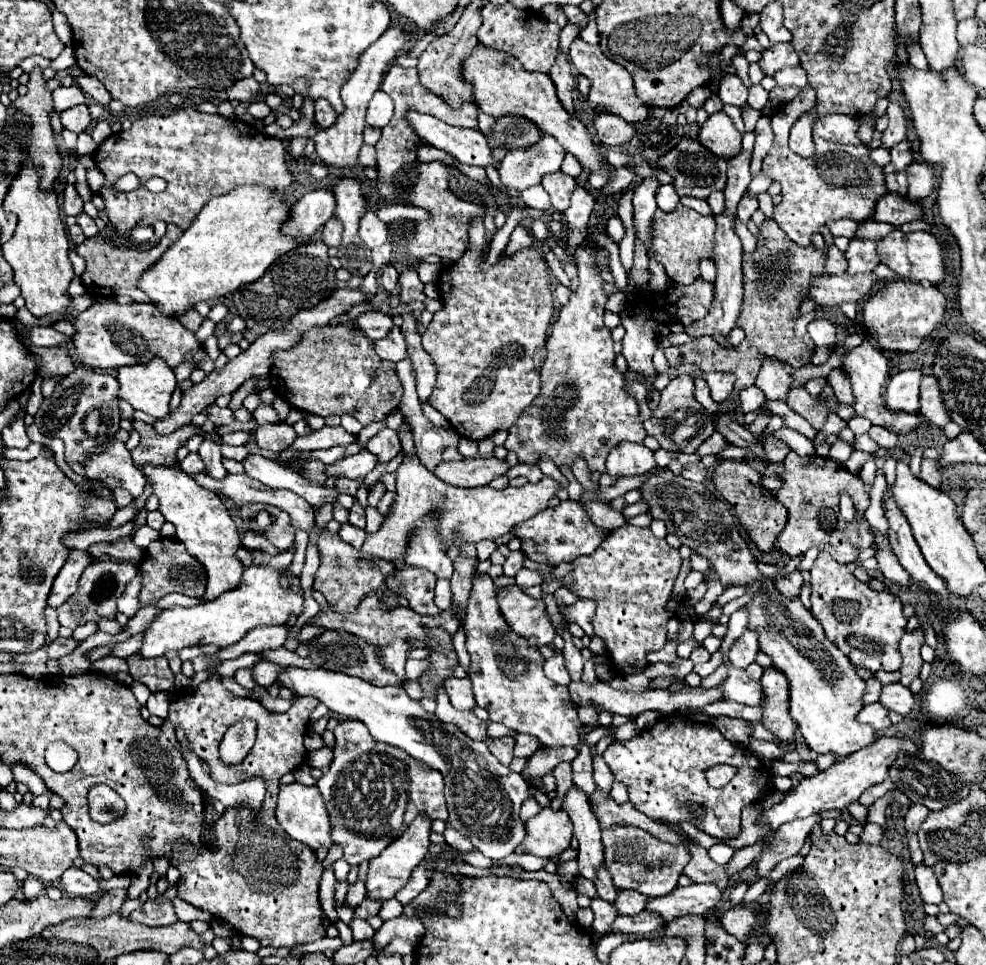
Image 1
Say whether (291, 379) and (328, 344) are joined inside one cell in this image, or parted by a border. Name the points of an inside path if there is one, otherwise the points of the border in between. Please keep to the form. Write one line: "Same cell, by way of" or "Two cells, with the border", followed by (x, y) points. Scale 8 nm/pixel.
Same cell, by way of (297, 384), (320, 378)

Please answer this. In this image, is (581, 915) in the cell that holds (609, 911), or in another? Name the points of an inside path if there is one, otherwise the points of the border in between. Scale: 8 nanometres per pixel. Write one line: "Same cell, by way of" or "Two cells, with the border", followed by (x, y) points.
Two cells, with the border (591, 907), (591, 910), (593, 910), (593, 914), (595, 914), (595, 920), (593, 920), (592, 929)

